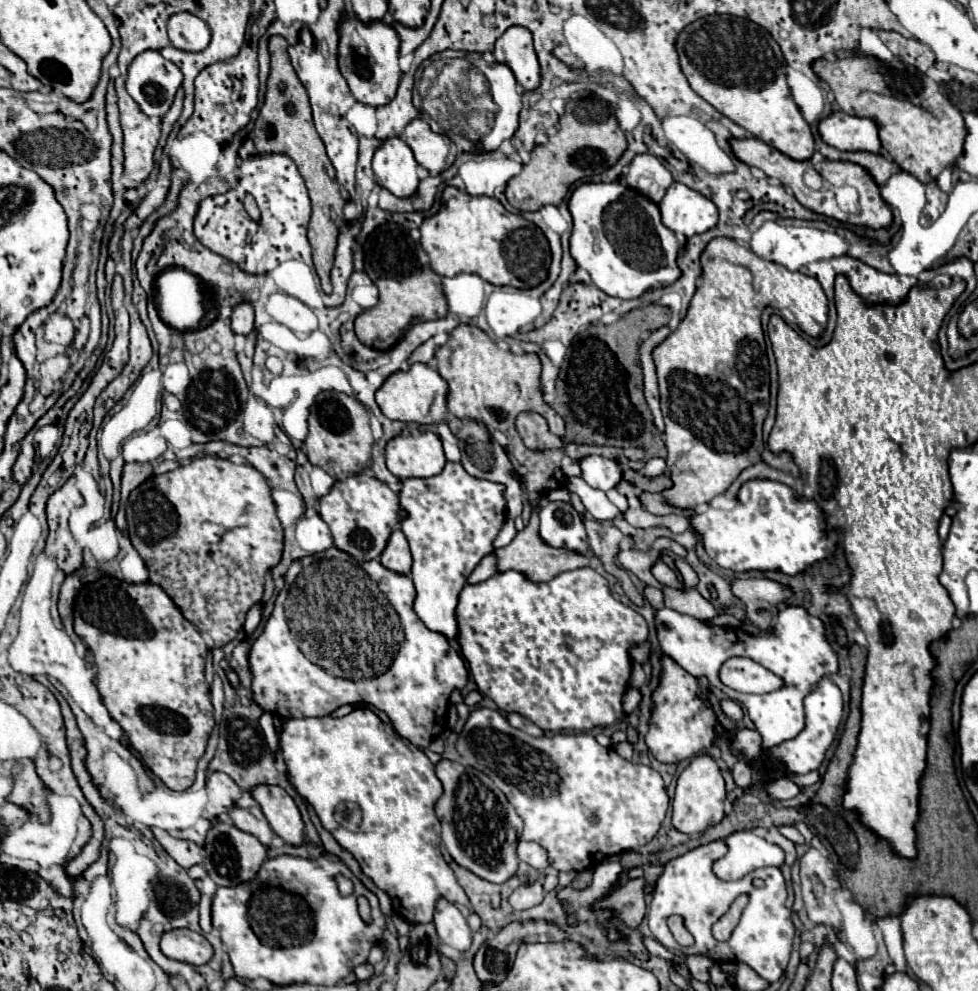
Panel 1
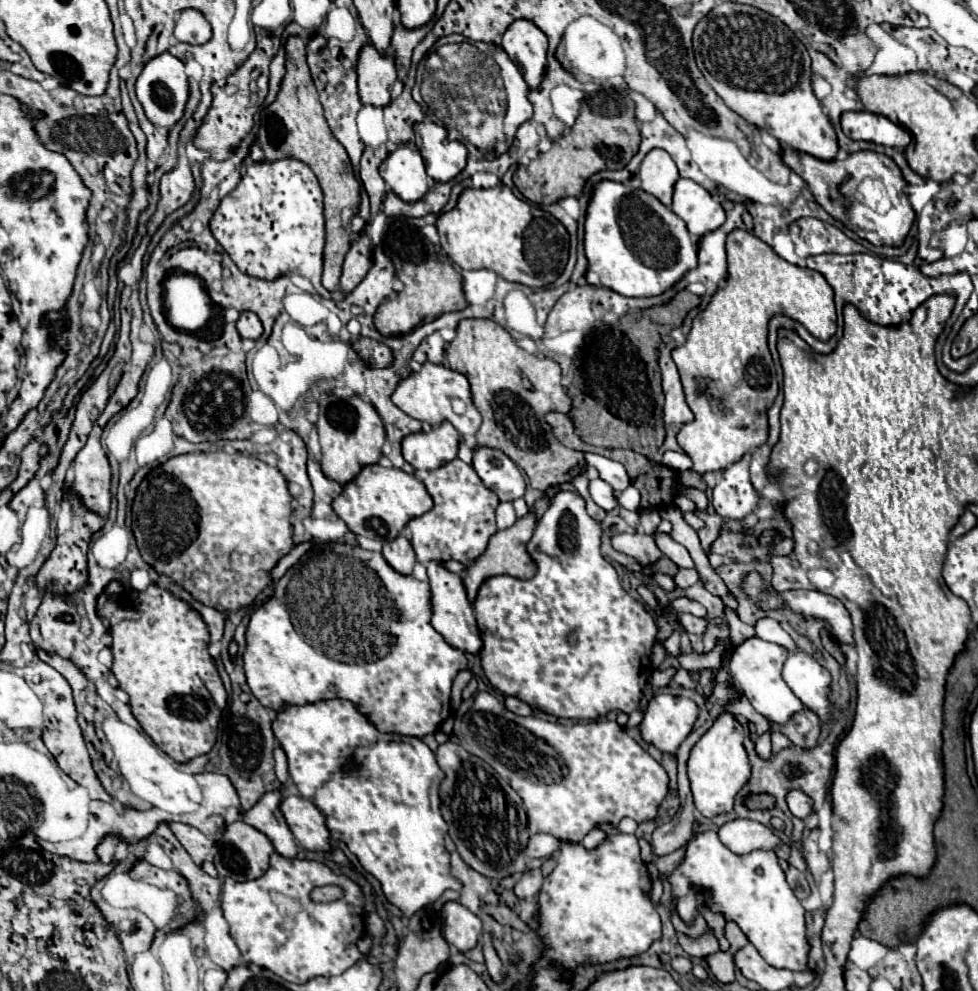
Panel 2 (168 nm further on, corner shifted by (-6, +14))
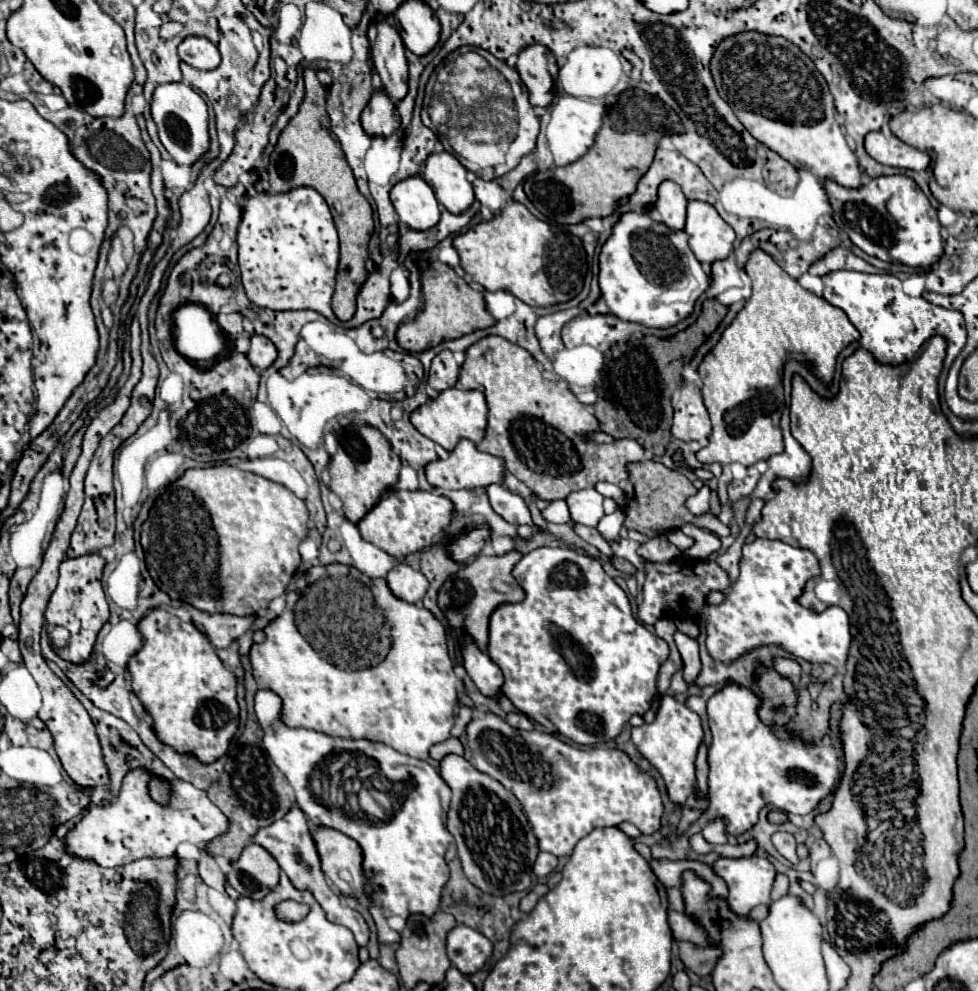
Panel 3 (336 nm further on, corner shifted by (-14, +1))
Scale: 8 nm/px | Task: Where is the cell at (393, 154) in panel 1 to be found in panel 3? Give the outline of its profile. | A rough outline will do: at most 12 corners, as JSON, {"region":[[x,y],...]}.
{"region":[[421,176],[397,182],[391,202],[401,230],[429,230],[441,218]]}

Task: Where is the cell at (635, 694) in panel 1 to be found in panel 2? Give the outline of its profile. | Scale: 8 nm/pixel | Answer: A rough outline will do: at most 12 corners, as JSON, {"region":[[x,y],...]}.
{"region":[[655,669],[650,683],[655,687],[667,687],[675,675],[675,669]]}

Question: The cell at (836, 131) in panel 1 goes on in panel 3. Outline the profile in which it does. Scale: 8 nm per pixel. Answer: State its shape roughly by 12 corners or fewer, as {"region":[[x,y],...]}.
{"region":[[883,132],[867,134],[865,150],[893,168],[921,172],[929,154]]}

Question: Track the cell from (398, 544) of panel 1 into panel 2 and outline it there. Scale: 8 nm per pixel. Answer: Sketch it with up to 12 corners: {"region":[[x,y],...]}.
{"region":[[403,535],[385,545],[383,557],[395,571],[409,575],[417,561]]}

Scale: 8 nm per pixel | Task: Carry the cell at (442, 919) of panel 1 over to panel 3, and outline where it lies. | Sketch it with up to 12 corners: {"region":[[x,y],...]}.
{"region":[[457,924],[447,936],[447,956],[461,974],[475,974],[493,944]]}

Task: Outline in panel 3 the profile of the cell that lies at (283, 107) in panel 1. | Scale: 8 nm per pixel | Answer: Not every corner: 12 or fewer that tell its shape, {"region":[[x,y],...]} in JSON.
{"region":[[311,68],[297,116],[267,170],[275,194],[299,186],[329,204],[341,240],[333,312],[355,314],[373,210],[325,112]]}

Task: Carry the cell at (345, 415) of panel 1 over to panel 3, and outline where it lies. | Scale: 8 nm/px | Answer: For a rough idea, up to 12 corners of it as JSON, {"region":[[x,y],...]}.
{"region":[[373,426],[337,432],[329,488],[357,524],[395,490],[399,456]]}

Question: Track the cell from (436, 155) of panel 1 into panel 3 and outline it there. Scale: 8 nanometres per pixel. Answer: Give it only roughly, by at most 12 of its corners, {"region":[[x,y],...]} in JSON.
{"region":[[449,152],[427,158],[423,180],[451,214],[475,200],[467,168]]}

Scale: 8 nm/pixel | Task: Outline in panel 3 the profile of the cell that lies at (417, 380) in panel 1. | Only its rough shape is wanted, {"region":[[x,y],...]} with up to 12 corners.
{"region":[[443,390],[411,414],[413,426],[451,452],[481,442],[487,402],[479,390]]}

